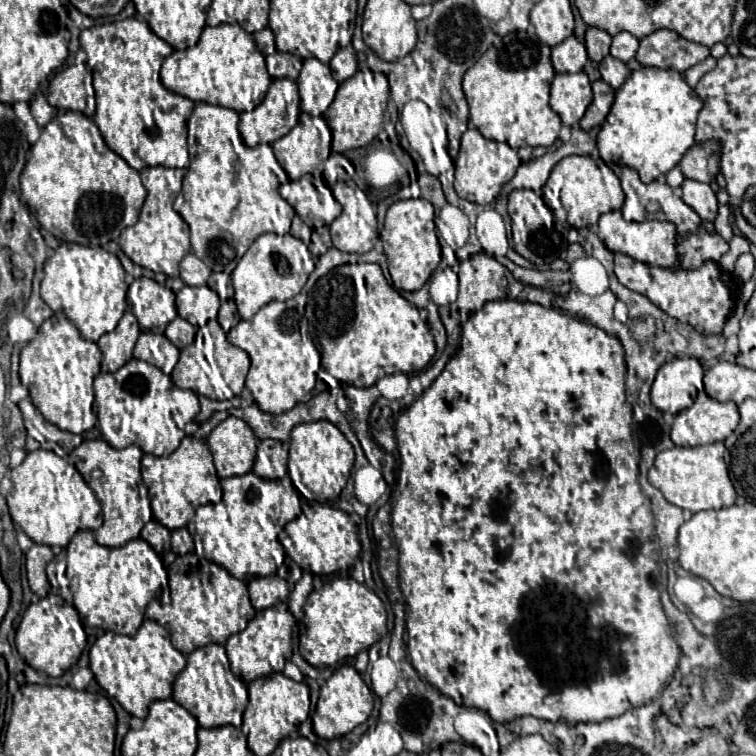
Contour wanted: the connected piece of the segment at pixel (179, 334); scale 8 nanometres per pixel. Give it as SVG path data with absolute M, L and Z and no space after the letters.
M177 316L173 322L169 322L169 326L165 330L165 336L181 350L181 348L185 348L185 346L189 346L193 342L195 328L187 320L181 320Z

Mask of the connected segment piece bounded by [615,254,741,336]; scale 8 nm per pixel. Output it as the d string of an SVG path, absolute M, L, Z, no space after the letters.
M615 254L615 276L623 286L647 296L669 316L677 318L679 322L691 324L703 336L723 334L725 320L729 318L729 312L733 310L735 304L735 292L741 286L733 274L723 272L719 264L713 260L707 260L703 266L695 270L687 270L687 268L679 268L679 264L669 268L657 268L637 262L631 256Z

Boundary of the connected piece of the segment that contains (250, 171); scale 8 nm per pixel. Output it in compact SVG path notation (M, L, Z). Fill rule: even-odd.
M199 102L187 121L187 144L190 164L187 174L183 178L181 194L183 198L177 198L174 202L174 210L185 218L185 222L191 228L191 250L197 258L201 258L213 272L227 272L231 274L241 260L241 256L247 252L247 248L253 244L253 240L259 234L275 232L285 235L289 232L295 210L286 200L279 196L279 180L281 183L288 179L286 172L277 162L275 157L275 168L271 170L269 162L269 144L259 144L256 147L248 147L242 141L244 151L237 151L234 146L234 132L238 129L239 114L231 108L215 106ZM237 200L245 200L245 210L237 210Z

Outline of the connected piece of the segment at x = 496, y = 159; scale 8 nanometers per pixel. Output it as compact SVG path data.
M469 128L461 138L461 152L455 162L455 192L475 204L491 204L497 194L501 192L503 184L507 184L517 168L521 166L521 160L517 156L517 150L513 150L505 142L487 140L479 130Z

